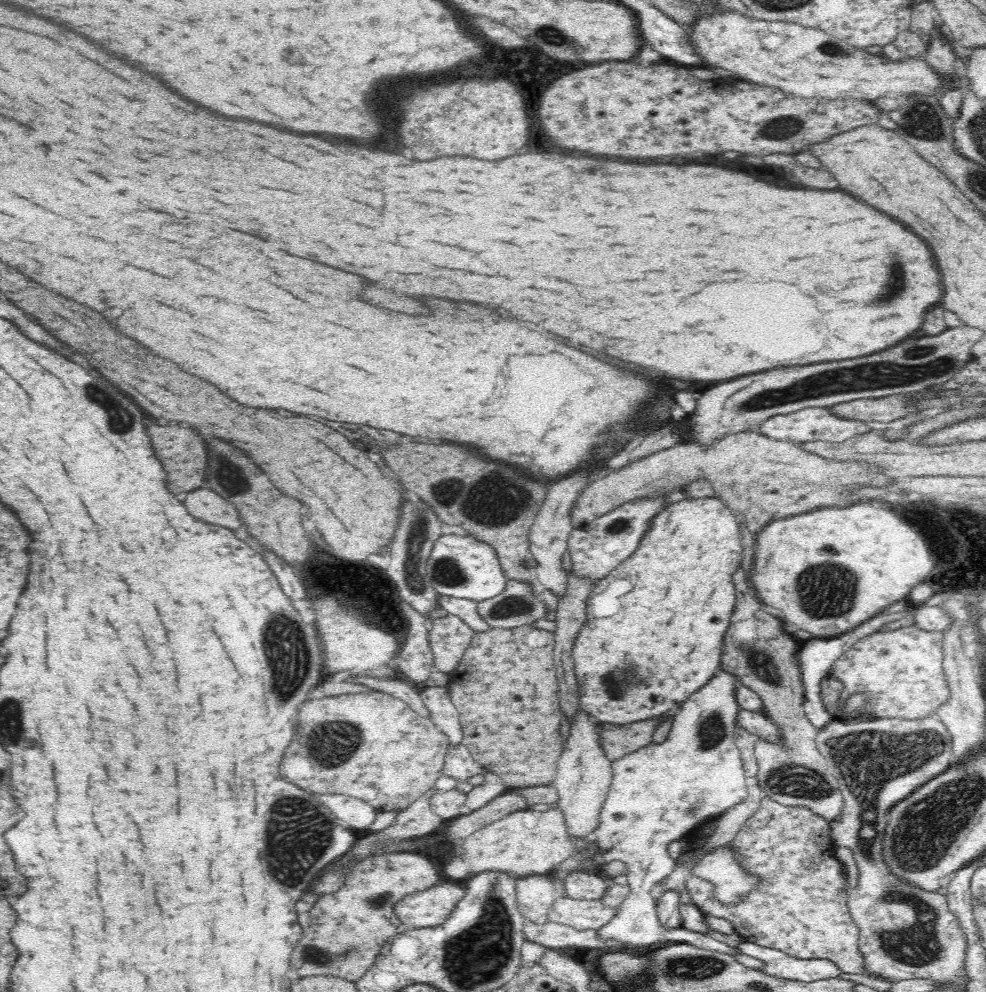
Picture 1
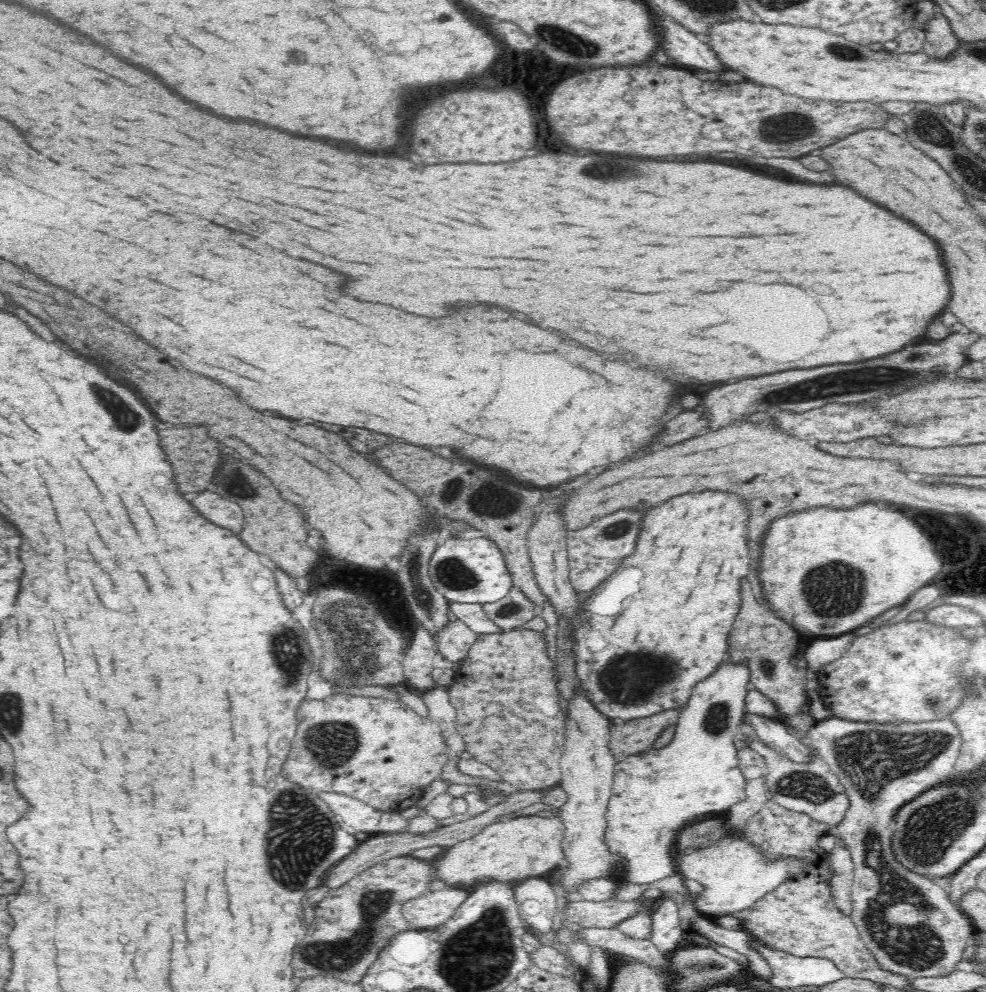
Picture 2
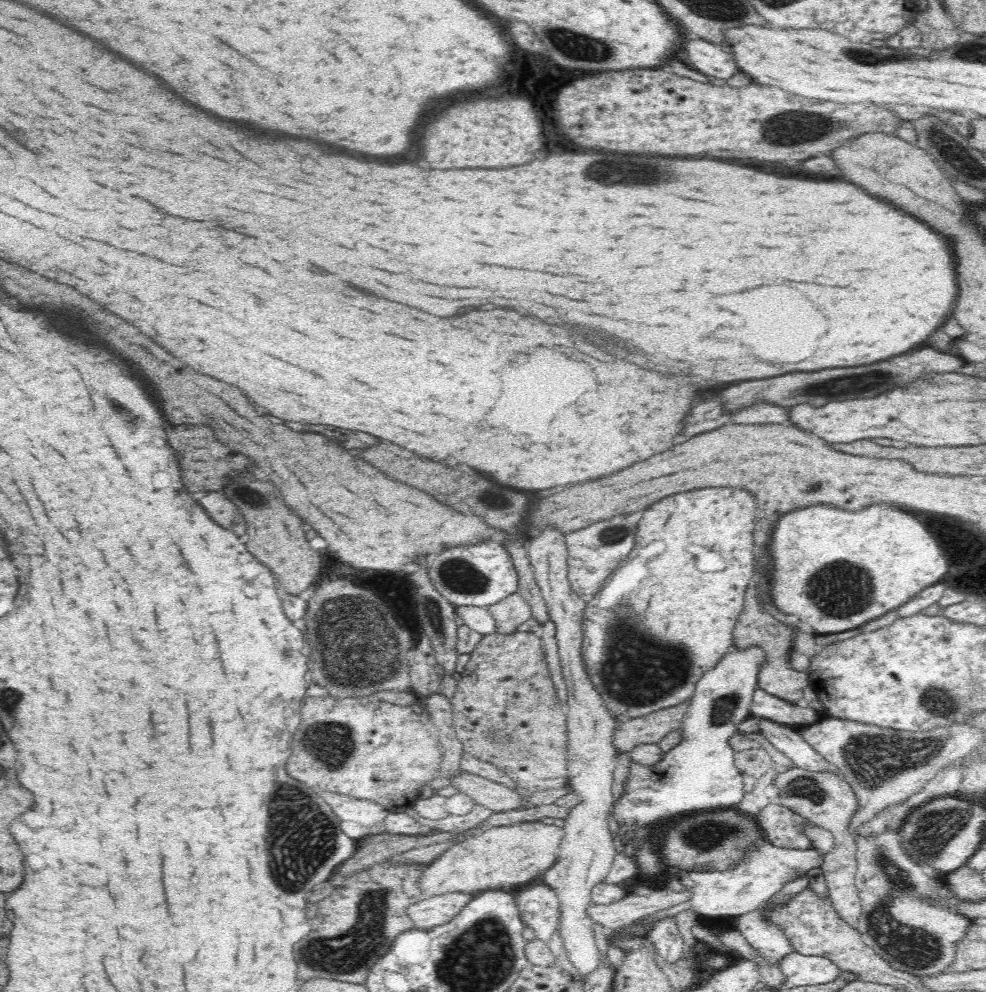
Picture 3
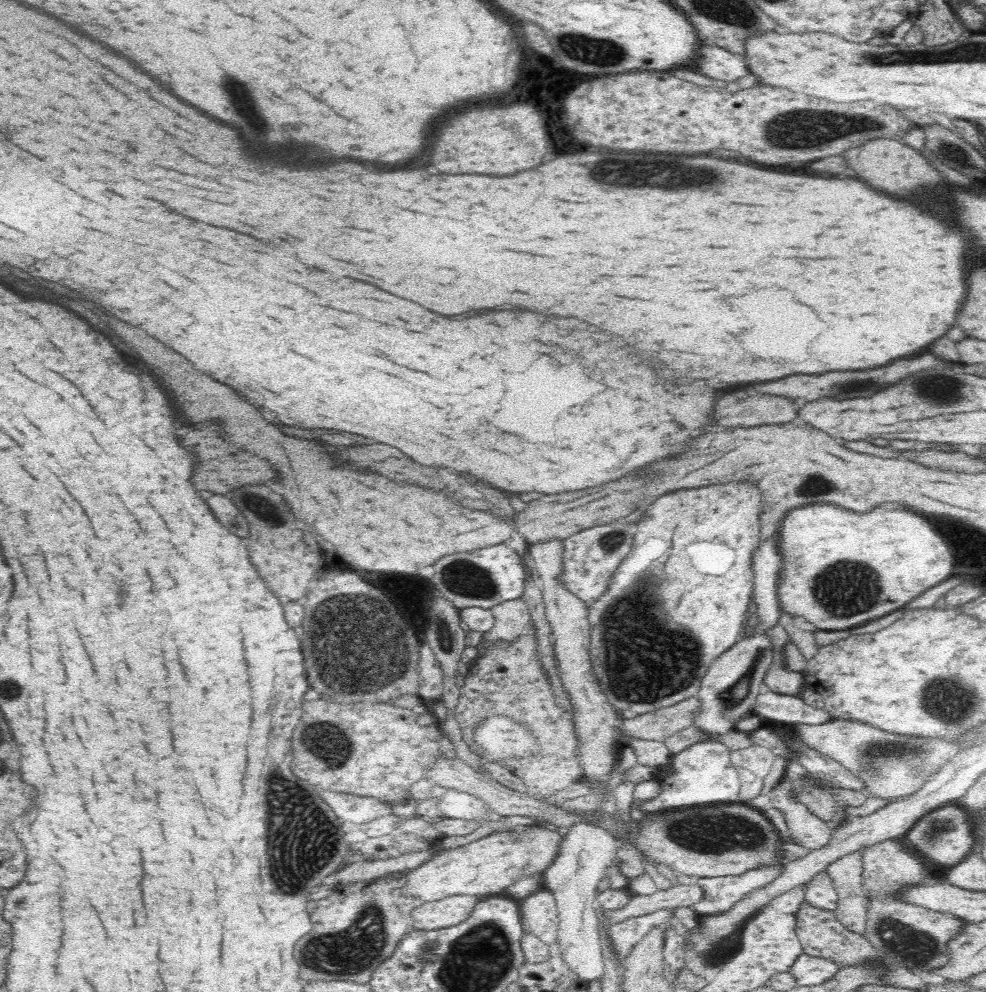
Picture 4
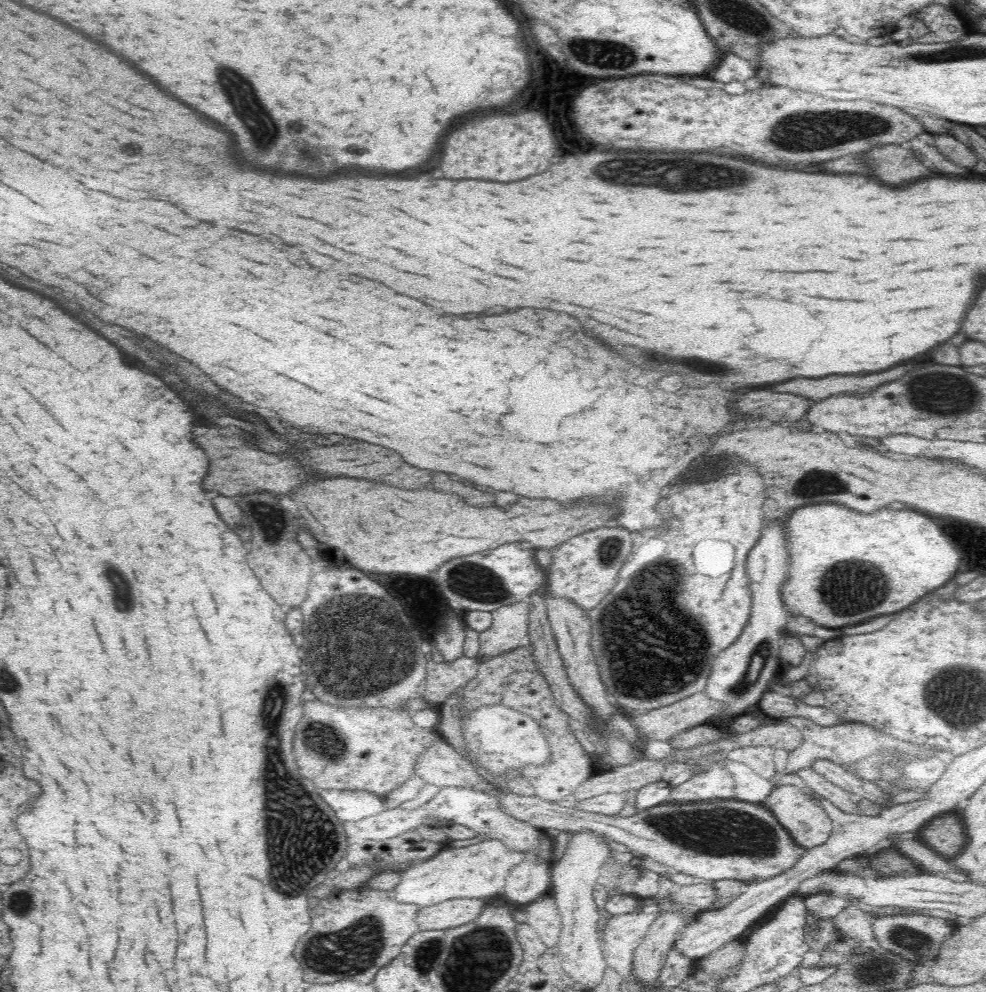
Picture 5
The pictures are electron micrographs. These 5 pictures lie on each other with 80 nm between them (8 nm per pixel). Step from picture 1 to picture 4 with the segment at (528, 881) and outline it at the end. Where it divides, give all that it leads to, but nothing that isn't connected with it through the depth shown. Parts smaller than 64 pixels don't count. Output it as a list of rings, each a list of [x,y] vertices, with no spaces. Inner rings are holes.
[[[548,888],[519,901],[521,918],[527,929],[546,945],[557,942],[559,912],[554,893]]]

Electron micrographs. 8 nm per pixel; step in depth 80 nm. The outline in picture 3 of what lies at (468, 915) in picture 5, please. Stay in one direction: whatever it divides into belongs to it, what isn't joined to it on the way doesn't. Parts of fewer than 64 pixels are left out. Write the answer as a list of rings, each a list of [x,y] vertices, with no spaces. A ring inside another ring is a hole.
[[[446,893],[412,903],[407,916],[416,929],[430,930],[450,922],[472,899],[470,893]]]

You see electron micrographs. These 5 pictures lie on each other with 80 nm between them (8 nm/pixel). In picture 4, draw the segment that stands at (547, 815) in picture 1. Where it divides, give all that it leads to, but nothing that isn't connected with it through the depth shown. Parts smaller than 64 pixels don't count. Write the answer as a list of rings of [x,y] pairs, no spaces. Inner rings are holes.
[[[532,826],[526,827],[524,830],[526,832],[522,834],[519,841],[516,841],[515,836],[509,834],[509,832],[506,832],[506,834],[493,833],[467,845],[439,852],[431,860],[424,862],[424,865],[406,872],[406,882],[400,890],[400,894],[412,898],[416,903],[437,901],[456,895],[487,898],[502,893],[512,884],[512,880],[518,880],[520,876],[545,872],[557,858],[561,838],[557,832],[552,832],[552,830],[543,827]]]

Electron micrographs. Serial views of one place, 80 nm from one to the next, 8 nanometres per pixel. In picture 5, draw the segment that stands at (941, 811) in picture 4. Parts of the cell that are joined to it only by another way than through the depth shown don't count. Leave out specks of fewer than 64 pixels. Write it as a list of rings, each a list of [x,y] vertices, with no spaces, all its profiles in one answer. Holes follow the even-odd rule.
[[[946,813],[929,821],[920,829],[918,835],[940,855],[956,858],[966,842],[966,833],[961,817],[954,813]]]

